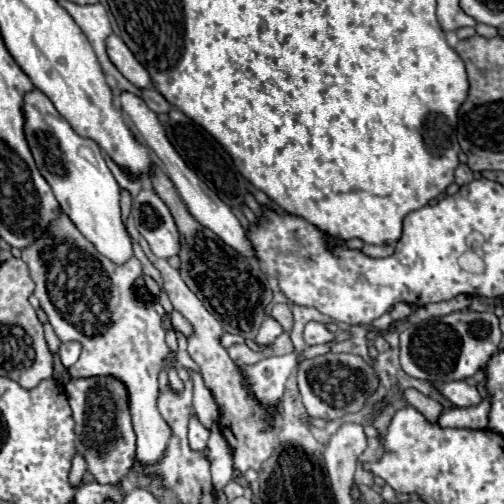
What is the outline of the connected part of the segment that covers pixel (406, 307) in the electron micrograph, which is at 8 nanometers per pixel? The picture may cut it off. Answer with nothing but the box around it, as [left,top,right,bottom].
[390,304,416,320]

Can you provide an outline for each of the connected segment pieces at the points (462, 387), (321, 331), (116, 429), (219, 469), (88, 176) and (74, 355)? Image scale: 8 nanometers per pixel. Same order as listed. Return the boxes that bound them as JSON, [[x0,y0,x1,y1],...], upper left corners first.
[[438,380,482,408],[304,322,334,344],[66,376,136,486],[206,430,232,492],[24,90,134,264],[58,342,80,368]]

